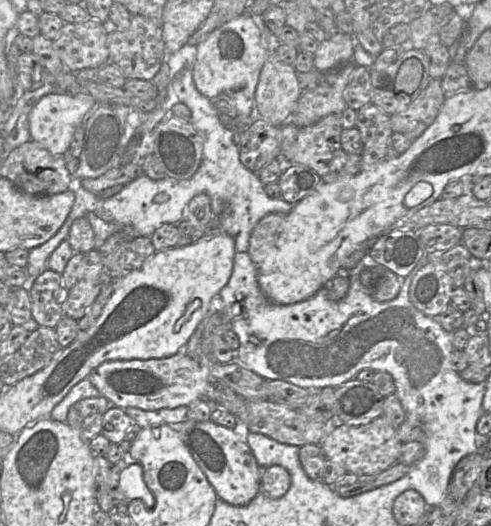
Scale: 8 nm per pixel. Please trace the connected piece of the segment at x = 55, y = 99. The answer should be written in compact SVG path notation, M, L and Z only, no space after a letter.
M56 92L43 96L32 108L28 116L31 140L40 144L54 155L64 155L76 129L81 125L85 114L95 103L95 100L87 94L73 96Z

